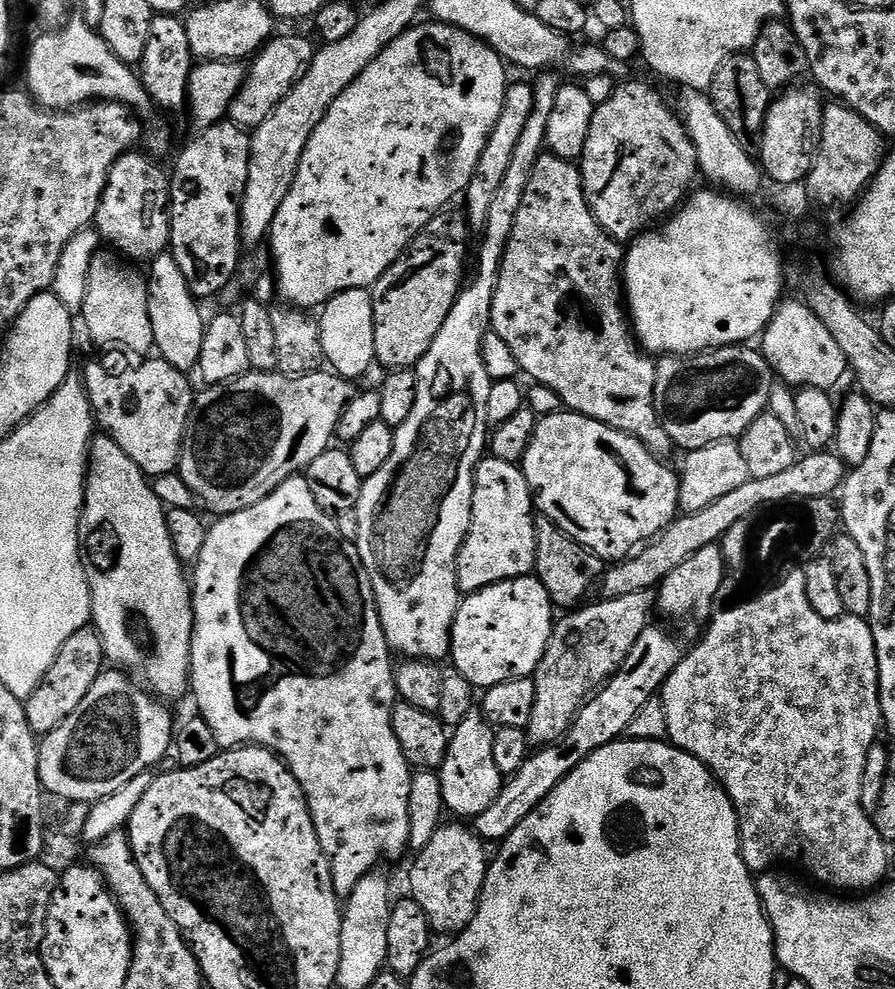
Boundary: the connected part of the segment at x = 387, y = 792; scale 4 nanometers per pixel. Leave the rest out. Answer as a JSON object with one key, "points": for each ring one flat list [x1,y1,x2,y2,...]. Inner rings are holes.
{"points":[[297,474,291,476,286,482,278,485,274,491,266,498,262,498,262,502,258,502,254,506,250,506,246,510,238,510,229,516,221,516,209,527,206,534,206,546,202,546,202,554,196,559,194,571,191,573,190,583,192,585,192,674,190,677,190,692,194,697,196,695,196,704,198,707,199,716,210,725,210,730,214,730,215,736,218,738,221,749,243,748,245,746,255,746,257,748,269,748,271,752,276,753,288,769,294,774,294,778,298,778,298,782,302,786,302,790,308,799,310,806,310,814,314,822,314,830,318,834,318,842,322,842,322,850,326,854,326,858,332,867,332,877,334,878,334,890,337,896,347,898,351,896,352,891,364,878,369,876,374,871,381,867,380,859,385,856,388,860,400,860,404,856,404,851,409,851,409,840,411,838,411,822,410,822,410,802,408,799,411,796,411,786,413,782,414,772,410,767,407,758,402,754,402,746,398,746,398,738,394,738,394,726,392,725,392,708,398,703,398,693,396,691,396,674,394,671,394,663,392,664,392,656,394,657,393,649,388,647,388,639,382,630,382,622,378,614,378,606,374,598,374,586,370,582,370,574,366,570,366,566,360,557,360,551,357,550,355,543,346,539,342,534,342,530,338,530,335,519,329,513,324,512,318,506,318,502,314,502,314,494,310,491,310,482,307,475]]}

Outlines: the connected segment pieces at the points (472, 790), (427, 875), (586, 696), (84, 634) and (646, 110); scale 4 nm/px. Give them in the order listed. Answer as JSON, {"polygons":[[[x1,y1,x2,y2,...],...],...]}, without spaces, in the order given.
{"polygons":[[[473,710,457,728,451,729,448,741,448,753,444,765,438,770,441,782,442,798,445,809,456,818,475,818,482,810,490,807,490,802,498,798,504,788,506,777,498,770,494,762,494,728,479,711]],[[441,823,426,846,415,853,416,861,408,872,411,899,426,910,433,933,459,934,474,918,486,882,490,856,484,853,485,841,467,823]],[[638,590,638,594,622,594,622,598,610,598,605,600,603,598,597,599,597,604,592,604,593,602,585,603,583,606,569,611,567,614,561,615,564,616,555,621,552,625,552,637,550,642,546,646,546,654,542,654,542,662,538,662,534,673,534,679,536,681,536,694,534,696,534,711,532,711,530,722,526,729,528,734,528,743,533,749,545,748,547,744,557,744,561,738,568,733,570,726,574,722,577,714,582,710,582,706,586,706,586,702,592,699,601,688,607,684,608,679,612,677,615,672,617,672,622,666,622,662,626,662,626,658,630,654,630,650,634,650,634,642,638,642,638,638,642,634,642,630,646,627,649,627,650,621,648,620,654,616,654,609,658,604,657,593,653,590]],[[89,626,70,634,50,670,38,682,38,686,33,690,24,705,26,718,30,722,30,730,36,733,37,737,43,738,48,733,53,732,74,710,78,710,82,698,90,694,90,686,98,682,101,672,105,671,106,661,104,659,104,647,102,638,96,632,95,627]],[[640,80,621,83,606,102,596,105,596,113,590,122,590,134,586,134,586,146,578,163,590,210,597,222,621,242,635,240,649,231,656,219,659,221,677,211,693,191,692,183,696,176,698,180,700,172,696,147,692,135,684,128,683,120,674,111,673,105,671,108,664,101,658,89]]]}

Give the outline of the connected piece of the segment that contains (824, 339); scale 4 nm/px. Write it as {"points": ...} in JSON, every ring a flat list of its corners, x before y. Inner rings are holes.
{"points":[[785,299,776,310,776,315,762,333,762,351,773,373,793,390,817,388,832,392,840,384,840,379,849,375,848,359,842,354,834,334,822,326,822,322,799,299]]}

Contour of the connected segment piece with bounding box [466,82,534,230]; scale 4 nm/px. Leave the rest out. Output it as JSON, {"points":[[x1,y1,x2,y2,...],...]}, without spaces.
{"points":[[509,83,504,101,502,114,498,114,498,122,494,122,494,130,486,142,486,150,482,150,482,158,478,158,478,166,474,170,474,178,470,178,466,199,468,208,466,215,473,229,482,230,486,226,486,218,490,215,490,202,504,181,506,170,510,166,510,158,514,158,514,149,522,138,522,130,526,130,526,122,534,114,534,87,531,83]]}

